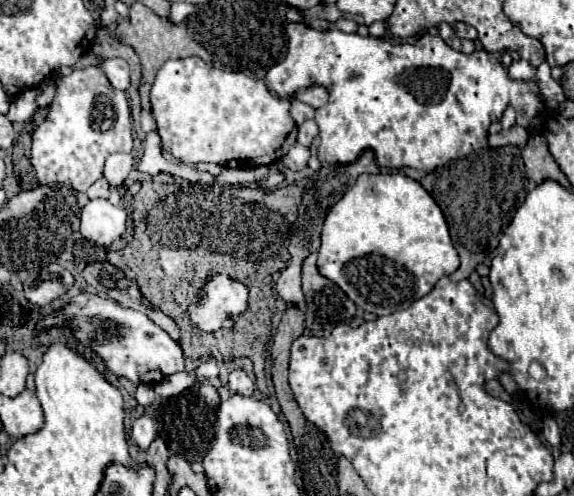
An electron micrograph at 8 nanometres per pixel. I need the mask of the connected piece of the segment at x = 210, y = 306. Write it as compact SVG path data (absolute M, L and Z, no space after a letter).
M225 275L209 277L205 283L205 299L197 307L189 307L191 321L205 331L219 327L233 327L231 315L247 309L247 287Z

